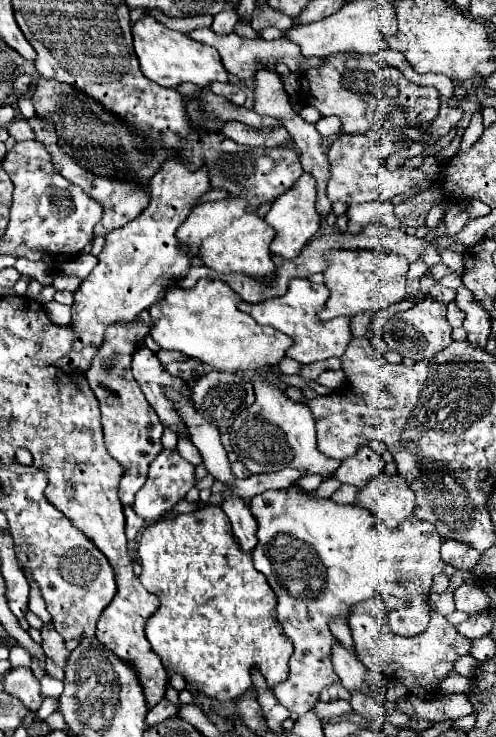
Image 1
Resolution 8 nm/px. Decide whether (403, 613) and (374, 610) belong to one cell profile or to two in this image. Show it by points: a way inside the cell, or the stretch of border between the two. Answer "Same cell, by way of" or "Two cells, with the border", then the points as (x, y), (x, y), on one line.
Two cells, with the border (347, 620), (349, 615), (349, 608), (352, 608), (353, 604), (371, 598), (380, 598), (384, 602), (386, 612)

